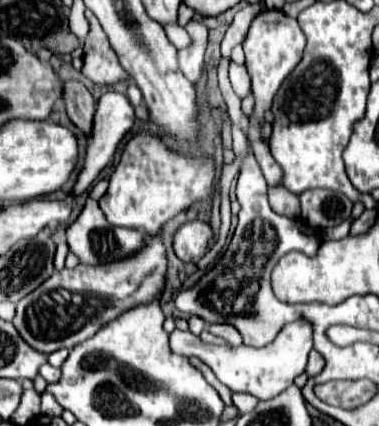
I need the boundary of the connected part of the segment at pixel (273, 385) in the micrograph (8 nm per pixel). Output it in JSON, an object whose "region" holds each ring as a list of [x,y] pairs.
{"region":[[[295,321],[285,325],[277,335],[277,339],[261,349],[247,347],[247,345],[241,345],[241,347],[207,345],[193,333],[179,331],[179,329],[175,329],[169,335],[169,346],[177,355],[199,357],[201,361],[205,361],[213,369],[217,379],[225,383],[231,391],[249,393],[249,395],[255,395],[257,399],[273,399],[289,385],[293,385],[295,377],[305,371],[307,355],[313,347],[313,341],[311,341],[311,325],[305,321]]]}

